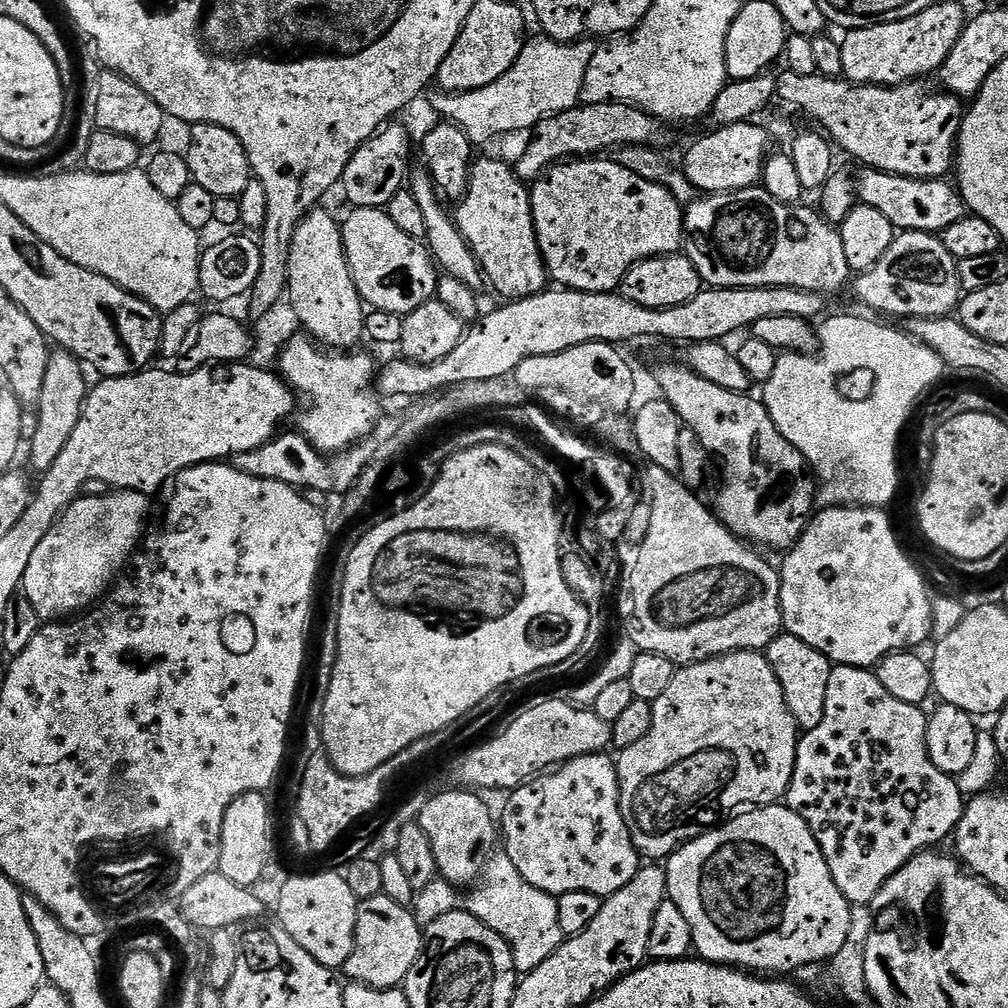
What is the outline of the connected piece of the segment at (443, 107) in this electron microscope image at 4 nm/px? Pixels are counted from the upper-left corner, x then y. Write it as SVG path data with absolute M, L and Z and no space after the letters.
M543 34L537 36L525 43L515 65L489 86L459 93L442 90L433 96L433 108L443 119L463 129L474 146L484 146L506 133L531 131L547 116L579 105L586 69L596 53L597 41L585 38L564 44Z

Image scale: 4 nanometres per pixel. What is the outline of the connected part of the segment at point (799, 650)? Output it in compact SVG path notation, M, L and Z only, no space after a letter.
M787 634L775 636L768 643L766 655L778 682L782 686L782 694L786 698L786 706L796 720L797 729L809 732L822 722L822 714L826 714L826 686L830 686L830 674L833 663L814 646L806 646L802 638L794 638Z

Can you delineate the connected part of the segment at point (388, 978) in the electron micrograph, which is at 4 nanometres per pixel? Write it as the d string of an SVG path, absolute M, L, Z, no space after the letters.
M383 894L357 903L354 942L356 943L354 950L342 969L343 975L348 975L349 981L368 984L371 988L395 988L403 985L410 970L417 967L425 945L422 925L416 921L415 915L405 905L394 902Z

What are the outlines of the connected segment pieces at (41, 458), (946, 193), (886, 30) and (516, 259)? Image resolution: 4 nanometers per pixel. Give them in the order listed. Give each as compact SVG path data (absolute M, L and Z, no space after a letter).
M63 350L53 351L50 366L46 370L46 382L42 382L42 394L38 405L38 434L30 442L32 448L32 468L36 474L43 474L54 466L54 458L62 454L66 442L70 442L70 434L78 426L78 420L84 413L84 400L90 391L90 383L84 377L85 365L76 357Z
M867 166L859 170L861 172L854 176L857 201L879 210L883 216L890 218L892 227L900 232L943 234L946 226L954 226L954 222L966 215L963 198L951 183L947 184L947 179L915 180L909 176L895 176Z
M937 2L898 22L845 31L840 40L843 79L852 84L895 86L928 78L924 76L931 72L932 75L939 73L950 50L954 50L954 42L958 42L965 23L966 15L956 2Z
M481 158L472 165L468 190L459 201L460 209L454 212L456 225L466 238L470 250L476 255L480 269L484 272L485 281L497 292L504 296L505 301L525 300L527 296L537 296L539 292L549 287L550 277L544 267L544 259L536 241L536 227L532 217L532 197L530 188L525 181L516 175L511 167L508 168L503 159Z

